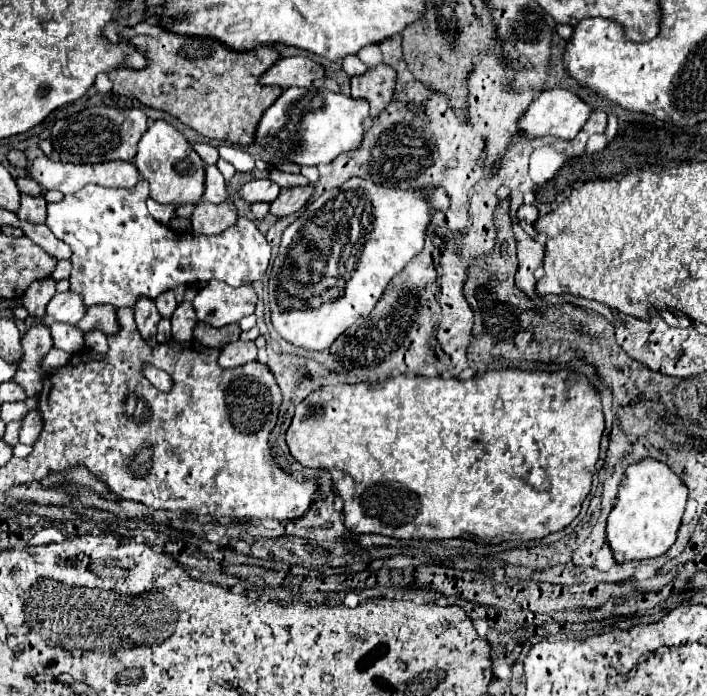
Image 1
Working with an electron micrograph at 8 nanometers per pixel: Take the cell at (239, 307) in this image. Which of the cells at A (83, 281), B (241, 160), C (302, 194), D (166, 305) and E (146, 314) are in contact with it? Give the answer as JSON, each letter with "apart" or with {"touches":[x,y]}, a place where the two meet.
{"A":{"touches":[228,284]},"B":"apart","C":"apart","D":"apart","E":"apart"}

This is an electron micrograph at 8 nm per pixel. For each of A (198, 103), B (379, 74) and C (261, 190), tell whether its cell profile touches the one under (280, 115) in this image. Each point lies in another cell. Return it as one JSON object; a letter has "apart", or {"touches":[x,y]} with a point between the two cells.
{"A":{"touches":[264,113]},"B":{"touches":[366,99]},"C":"apart"}

